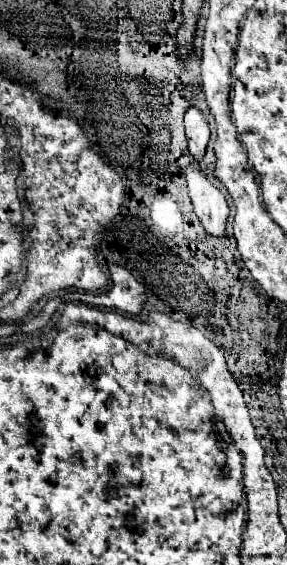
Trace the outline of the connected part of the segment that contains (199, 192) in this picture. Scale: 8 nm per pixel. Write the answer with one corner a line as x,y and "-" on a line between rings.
195,166
187,170
187,188
189,188
195,214
199,216
207,234
223,236
227,216
229,216
229,206
225,196

